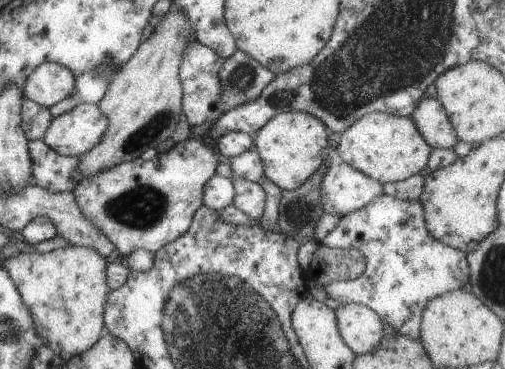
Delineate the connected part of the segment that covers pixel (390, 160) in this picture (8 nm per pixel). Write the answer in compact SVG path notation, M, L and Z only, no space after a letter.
M371 112L356 120L341 135L336 159L360 170L382 185L419 174L428 164L432 147L425 142L412 118Z

